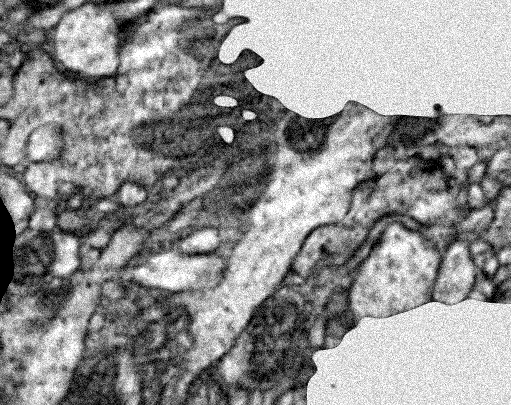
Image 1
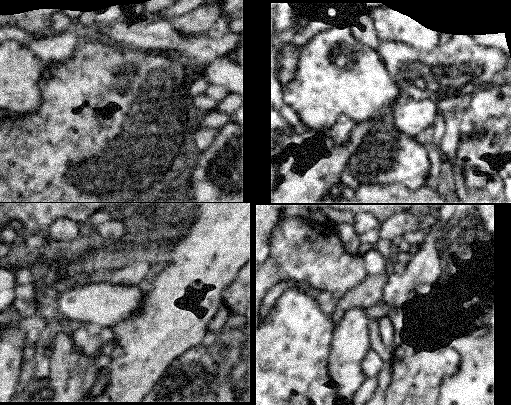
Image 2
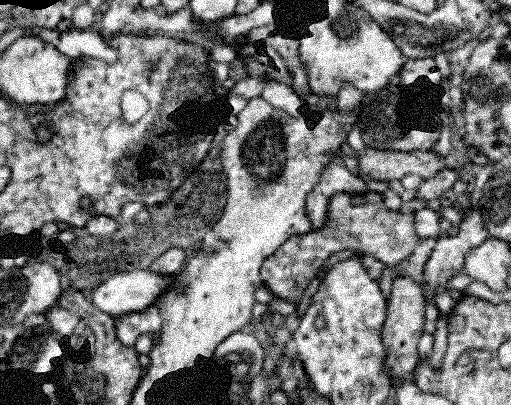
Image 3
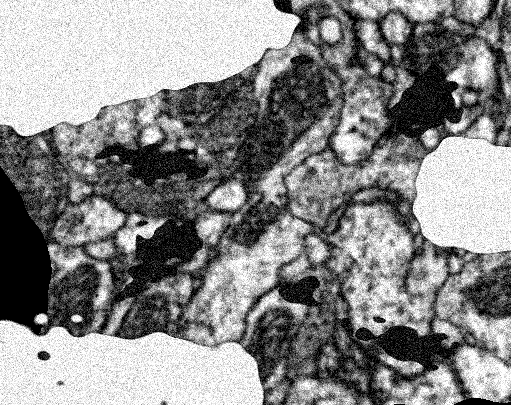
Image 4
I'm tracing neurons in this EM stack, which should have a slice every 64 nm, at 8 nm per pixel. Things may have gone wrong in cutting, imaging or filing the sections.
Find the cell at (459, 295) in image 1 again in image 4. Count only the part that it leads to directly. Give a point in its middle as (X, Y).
(429, 271)

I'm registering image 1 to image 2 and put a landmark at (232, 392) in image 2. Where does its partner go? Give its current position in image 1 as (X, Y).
(324, 332)

